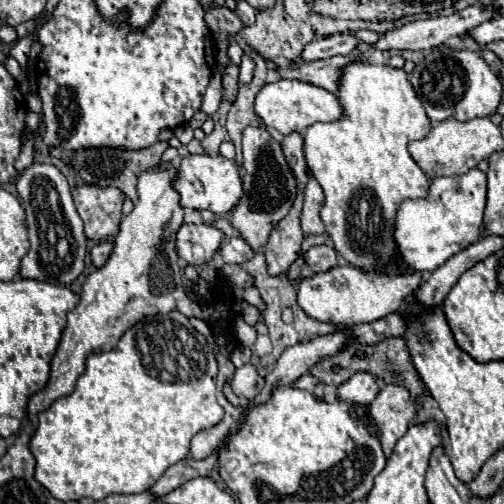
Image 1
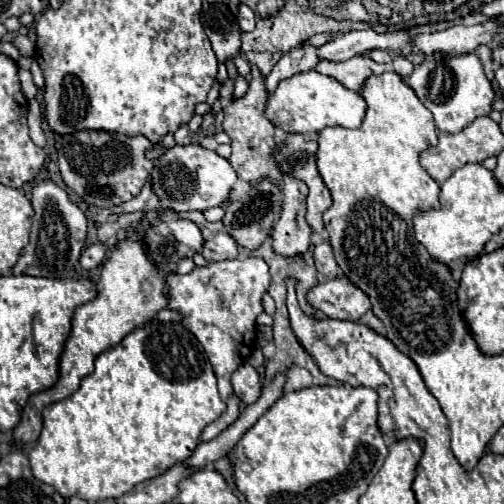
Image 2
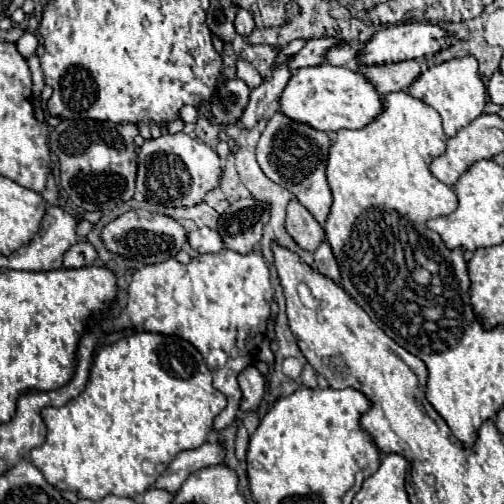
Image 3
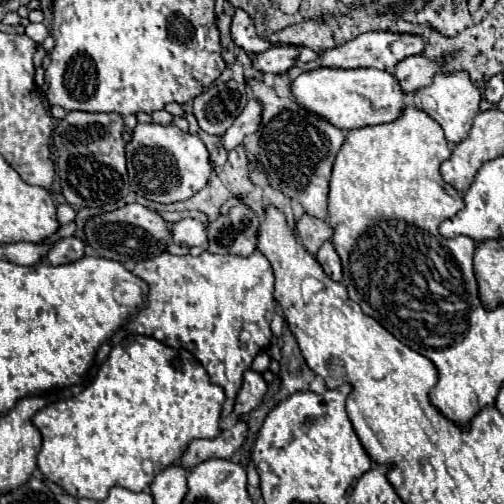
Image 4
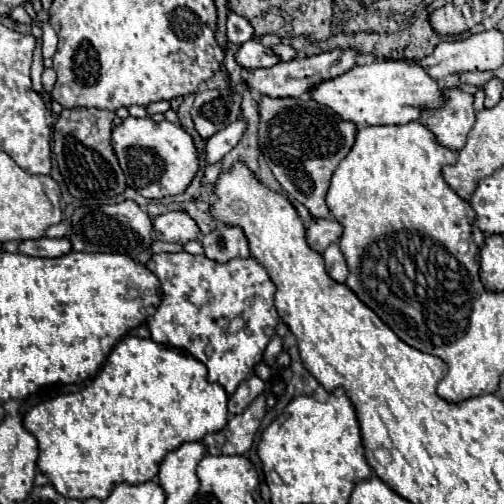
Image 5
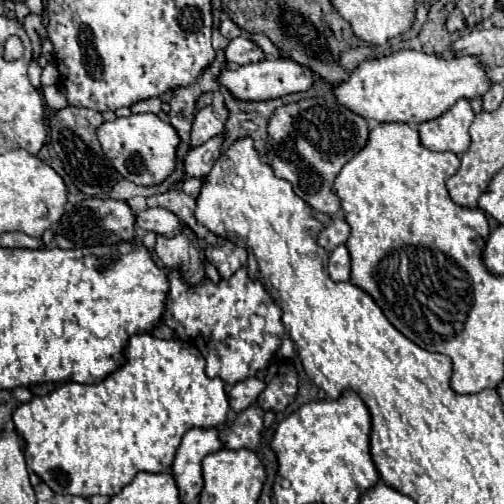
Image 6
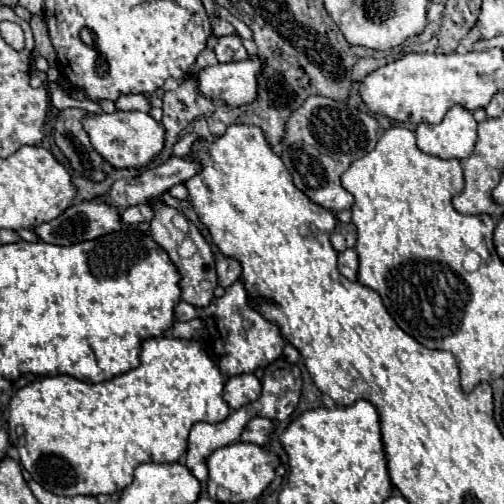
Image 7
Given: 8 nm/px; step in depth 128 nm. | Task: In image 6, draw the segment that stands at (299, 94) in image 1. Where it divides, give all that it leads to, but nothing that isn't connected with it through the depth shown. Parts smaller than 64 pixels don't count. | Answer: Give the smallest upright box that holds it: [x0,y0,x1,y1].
[334,50,490,126]

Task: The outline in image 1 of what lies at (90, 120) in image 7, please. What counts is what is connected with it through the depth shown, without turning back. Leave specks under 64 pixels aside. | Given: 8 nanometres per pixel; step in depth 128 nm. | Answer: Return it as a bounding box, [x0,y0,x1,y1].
[176,154,244,216]

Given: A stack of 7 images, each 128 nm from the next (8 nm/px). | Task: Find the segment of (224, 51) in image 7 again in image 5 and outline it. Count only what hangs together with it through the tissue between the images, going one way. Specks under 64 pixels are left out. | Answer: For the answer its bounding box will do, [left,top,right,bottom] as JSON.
[236,40,280,70]

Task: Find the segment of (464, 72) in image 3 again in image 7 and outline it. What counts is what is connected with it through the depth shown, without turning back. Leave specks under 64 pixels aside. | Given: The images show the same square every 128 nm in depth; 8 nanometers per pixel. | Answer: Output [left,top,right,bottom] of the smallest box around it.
[416,106,476,158]

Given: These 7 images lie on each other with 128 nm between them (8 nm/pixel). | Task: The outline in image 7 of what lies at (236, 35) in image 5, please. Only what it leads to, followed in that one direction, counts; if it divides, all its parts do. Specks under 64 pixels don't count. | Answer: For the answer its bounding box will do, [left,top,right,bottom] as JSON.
[212,18,236,36]

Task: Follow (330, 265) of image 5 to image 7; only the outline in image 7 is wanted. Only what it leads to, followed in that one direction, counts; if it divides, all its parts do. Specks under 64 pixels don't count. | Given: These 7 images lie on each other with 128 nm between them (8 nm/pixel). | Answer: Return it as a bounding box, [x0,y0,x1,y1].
[338,248,358,280]

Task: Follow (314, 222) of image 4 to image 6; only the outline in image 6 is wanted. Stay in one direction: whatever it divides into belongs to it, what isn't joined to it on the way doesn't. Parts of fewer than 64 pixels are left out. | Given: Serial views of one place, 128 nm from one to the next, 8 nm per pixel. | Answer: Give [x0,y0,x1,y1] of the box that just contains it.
[316,216,350,252]

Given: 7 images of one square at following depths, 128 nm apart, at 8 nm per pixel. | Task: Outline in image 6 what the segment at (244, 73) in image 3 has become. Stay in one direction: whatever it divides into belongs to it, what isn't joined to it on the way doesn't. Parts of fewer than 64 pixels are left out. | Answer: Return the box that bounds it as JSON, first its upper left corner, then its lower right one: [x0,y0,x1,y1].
[266,96,368,216]

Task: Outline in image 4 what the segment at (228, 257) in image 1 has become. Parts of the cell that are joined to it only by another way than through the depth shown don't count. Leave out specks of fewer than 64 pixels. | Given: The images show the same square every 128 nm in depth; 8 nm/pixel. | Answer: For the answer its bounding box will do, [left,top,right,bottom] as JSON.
[170,218,208,246]

